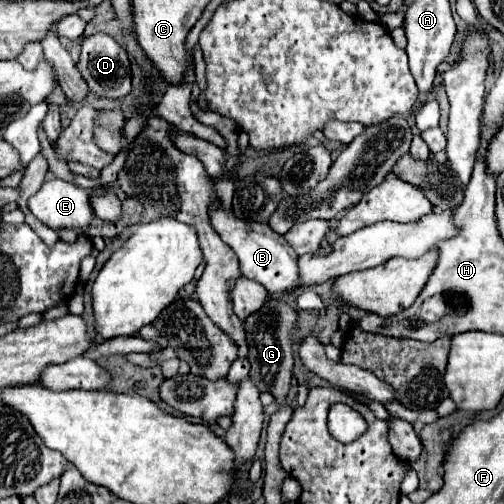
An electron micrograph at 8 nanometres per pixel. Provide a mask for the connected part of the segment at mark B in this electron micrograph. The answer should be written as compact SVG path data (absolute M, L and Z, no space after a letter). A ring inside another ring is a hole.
M218 203L218 209L210 213L210 221L214 221L214 229L218 229L222 241L226 241L226 245L230 245L232 251L238 255L244 277L262 283L268 293L282 293L298 287L298 255L284 241L282 235L274 233L268 225L254 225L252 221L234 217L232 209L224 209L222 203Z

